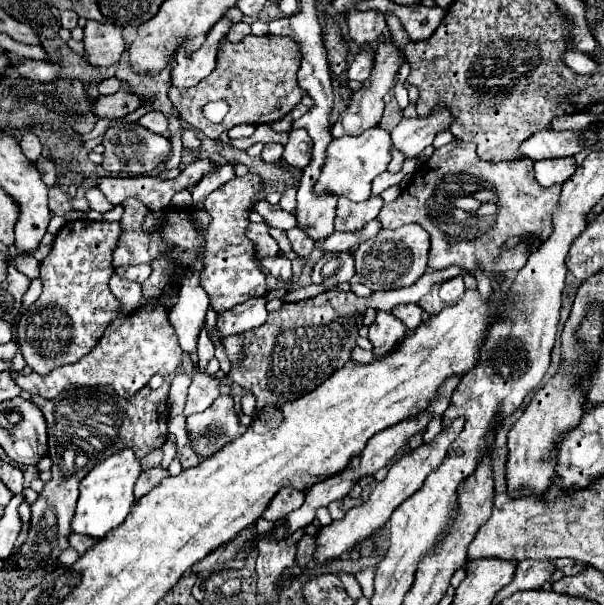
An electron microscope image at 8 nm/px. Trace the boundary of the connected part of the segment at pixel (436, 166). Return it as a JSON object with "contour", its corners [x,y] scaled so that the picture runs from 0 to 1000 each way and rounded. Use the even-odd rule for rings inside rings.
{"contour":[[[750,231],[747,238],[724,245],[717,251],[717,258],[704,271],[694,274],[680,304],[671,314],[664,314],[664,321],[654,334],[637,337],[631,344],[624,364],[631,367],[634,377],[644,377],[644,380],[661,377],[661,374],[677,370],[677,367],[697,370],[714,387],[714,413],[710,413],[710,443],[714,446],[737,446],[737,443],[757,440],[757,443],[773,446],[773,450],[783,450],[786,443],[800,443],[806,450],[839,450],[839,446],[863,446],[863,440],[869,440],[876,420],[892,410],[892,400],[909,393],[909,387],[916,380],[916,347],[922,344],[925,324],[929,324],[929,304],[919,304],[912,311],[899,311],[886,298],[879,264],[849,264],[849,268],[826,268],[826,271],[803,268],[803,264],[790,261],[786,241],[780,235]],[[763,298],[767,301],[773,301],[773,298],[786,298],[786,301],[803,301],[806,298],[806,301],[813,301],[816,317],[823,321],[823,354],[796,360],[790,354],[757,347],[740,331],[740,321],[753,317],[753,301],[763,304]],[[846,390],[882,390],[882,393],[892,393],[892,400],[886,400],[882,407],[856,407],[849,413],[833,417],[829,403]]]}

